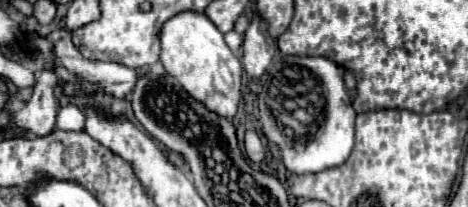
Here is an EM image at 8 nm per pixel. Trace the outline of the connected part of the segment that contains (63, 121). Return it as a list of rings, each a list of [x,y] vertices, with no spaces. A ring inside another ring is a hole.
[[[66,105],[58,111],[56,117],[56,127],[58,129],[72,129],[72,131],[82,131],[84,129],[84,115],[76,105]]]

